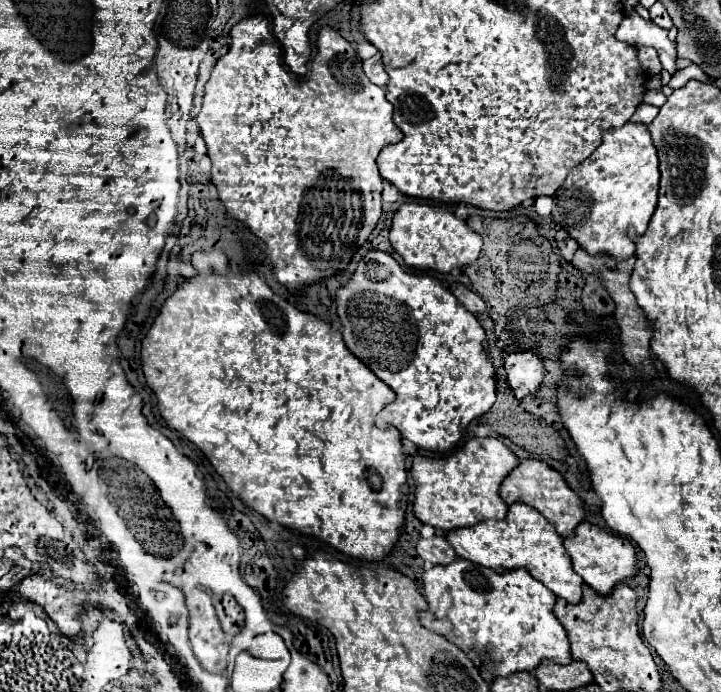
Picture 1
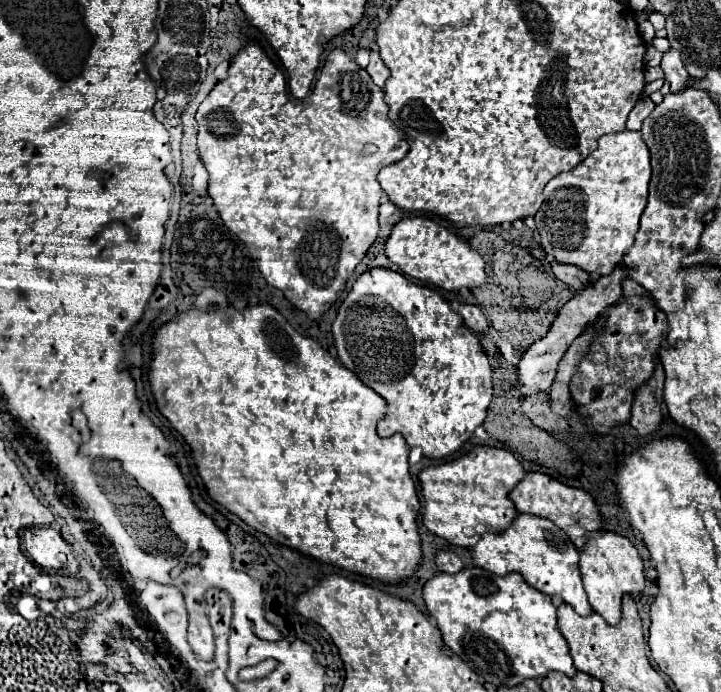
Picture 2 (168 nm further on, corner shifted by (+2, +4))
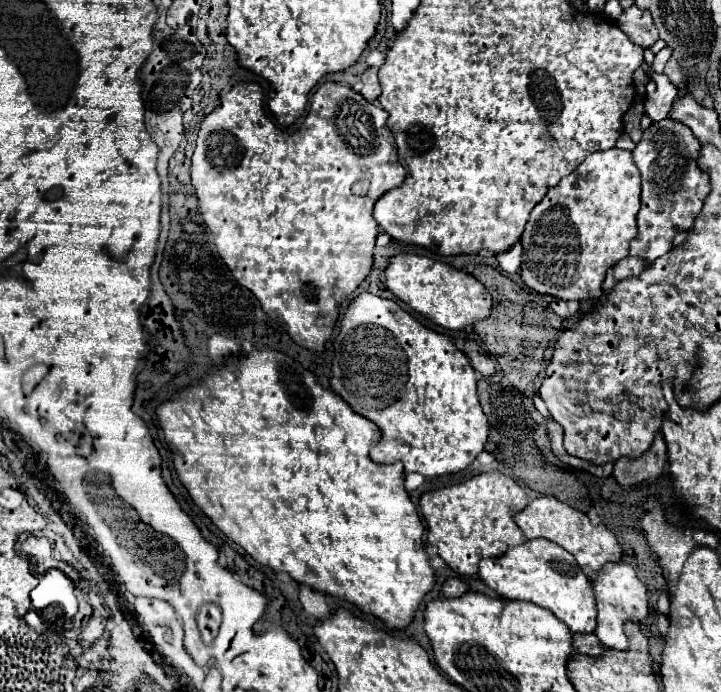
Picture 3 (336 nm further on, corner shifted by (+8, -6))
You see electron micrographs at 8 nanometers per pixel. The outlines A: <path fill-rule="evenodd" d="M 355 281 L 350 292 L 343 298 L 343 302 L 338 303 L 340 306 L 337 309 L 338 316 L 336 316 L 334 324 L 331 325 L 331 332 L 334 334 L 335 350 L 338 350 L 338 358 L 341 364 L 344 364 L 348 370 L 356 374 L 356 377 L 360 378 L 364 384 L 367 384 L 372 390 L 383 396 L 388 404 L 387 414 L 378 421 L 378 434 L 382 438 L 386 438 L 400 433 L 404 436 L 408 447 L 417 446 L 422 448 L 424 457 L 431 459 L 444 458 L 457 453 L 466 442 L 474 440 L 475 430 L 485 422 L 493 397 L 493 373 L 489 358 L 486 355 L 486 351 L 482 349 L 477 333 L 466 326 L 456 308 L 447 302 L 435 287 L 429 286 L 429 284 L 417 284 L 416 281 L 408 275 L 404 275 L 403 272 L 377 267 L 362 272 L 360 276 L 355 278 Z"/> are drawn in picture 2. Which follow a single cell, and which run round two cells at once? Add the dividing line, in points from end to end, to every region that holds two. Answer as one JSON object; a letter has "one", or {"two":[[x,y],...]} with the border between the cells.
{"A":"one"}

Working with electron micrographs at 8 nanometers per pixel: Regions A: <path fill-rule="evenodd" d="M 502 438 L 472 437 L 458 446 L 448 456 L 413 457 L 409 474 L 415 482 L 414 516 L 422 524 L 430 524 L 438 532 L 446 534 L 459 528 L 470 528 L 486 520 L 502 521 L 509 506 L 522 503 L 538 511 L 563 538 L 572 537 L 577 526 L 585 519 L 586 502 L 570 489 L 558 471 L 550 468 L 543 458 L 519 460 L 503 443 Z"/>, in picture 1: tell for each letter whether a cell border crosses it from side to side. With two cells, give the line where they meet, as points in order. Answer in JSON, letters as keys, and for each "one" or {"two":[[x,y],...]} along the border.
{"A":{"two":[[519,460],[499,485],[499,496],[508,506]]}}

